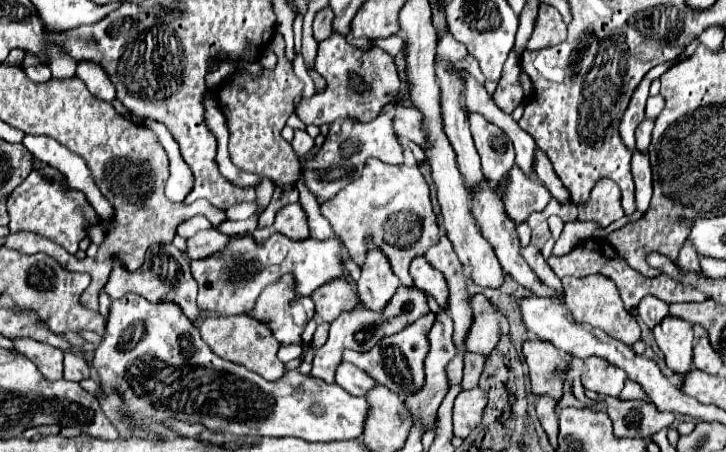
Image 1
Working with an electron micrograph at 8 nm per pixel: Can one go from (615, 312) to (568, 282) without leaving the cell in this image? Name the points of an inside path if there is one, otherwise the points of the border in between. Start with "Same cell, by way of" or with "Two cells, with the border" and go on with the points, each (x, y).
Same cell, by way of (593, 299)

